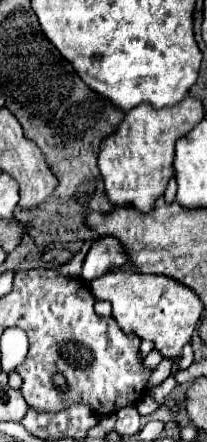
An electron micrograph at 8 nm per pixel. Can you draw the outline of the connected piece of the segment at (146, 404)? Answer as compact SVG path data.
M148 395L143 396L139 402L137 402L136 407L140 416L147 416L158 409L161 404L157 404L155 400L151 400Z

